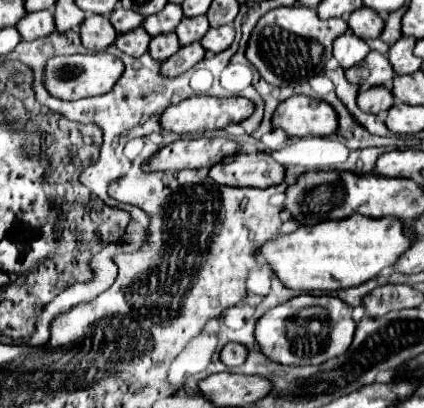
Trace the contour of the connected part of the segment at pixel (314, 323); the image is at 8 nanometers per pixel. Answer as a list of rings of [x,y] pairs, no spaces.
[[[300,295],[274,309],[270,309],[256,323],[256,341],[262,353],[284,365],[320,365],[332,357],[342,355],[354,337],[356,321],[352,319],[352,307],[340,297],[314,297]]]

